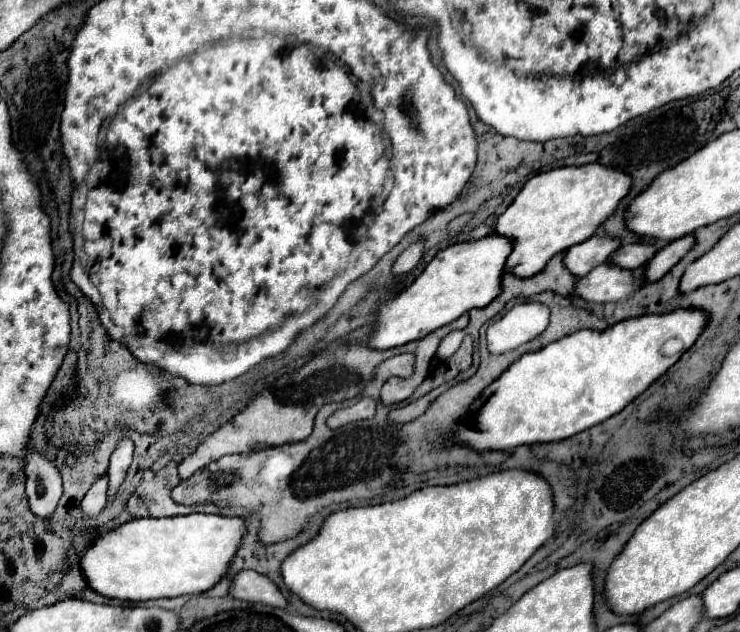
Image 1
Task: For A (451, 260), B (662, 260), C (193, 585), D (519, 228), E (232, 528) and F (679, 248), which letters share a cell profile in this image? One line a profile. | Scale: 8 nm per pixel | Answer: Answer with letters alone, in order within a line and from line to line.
A
B F
C E
D

